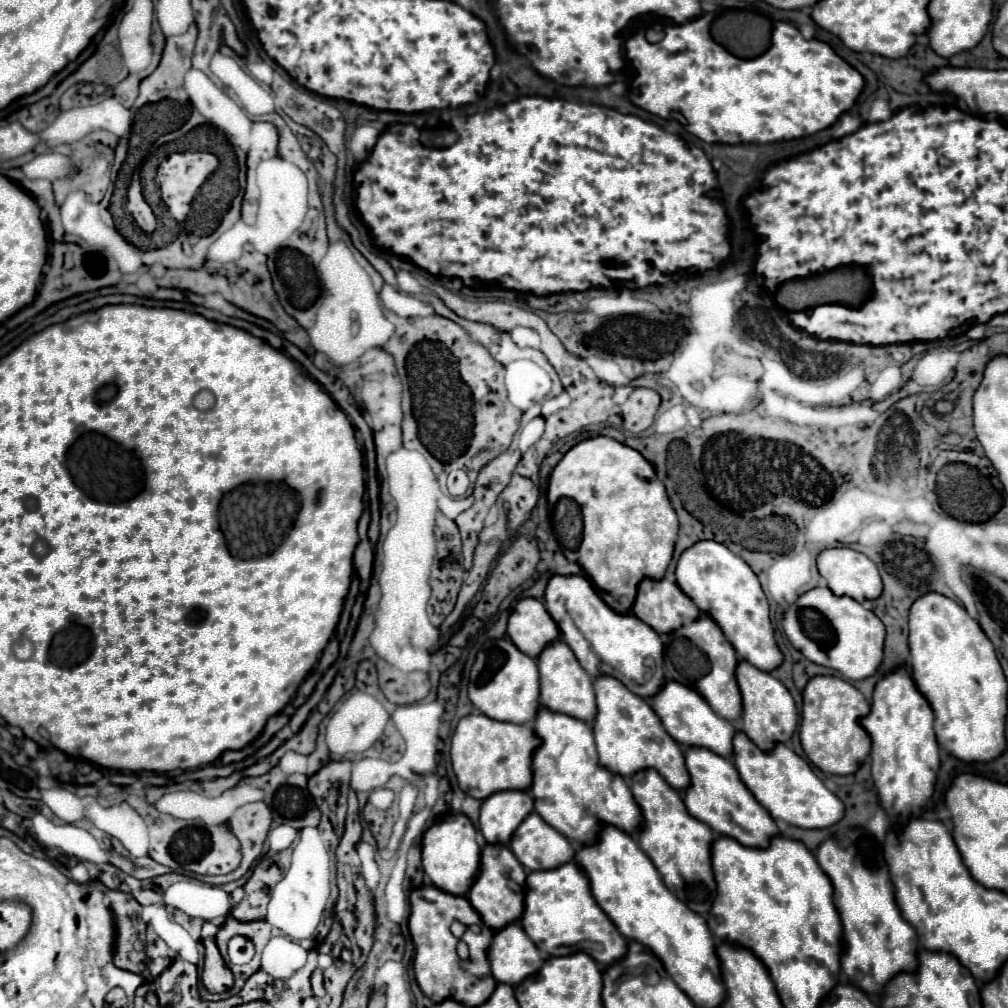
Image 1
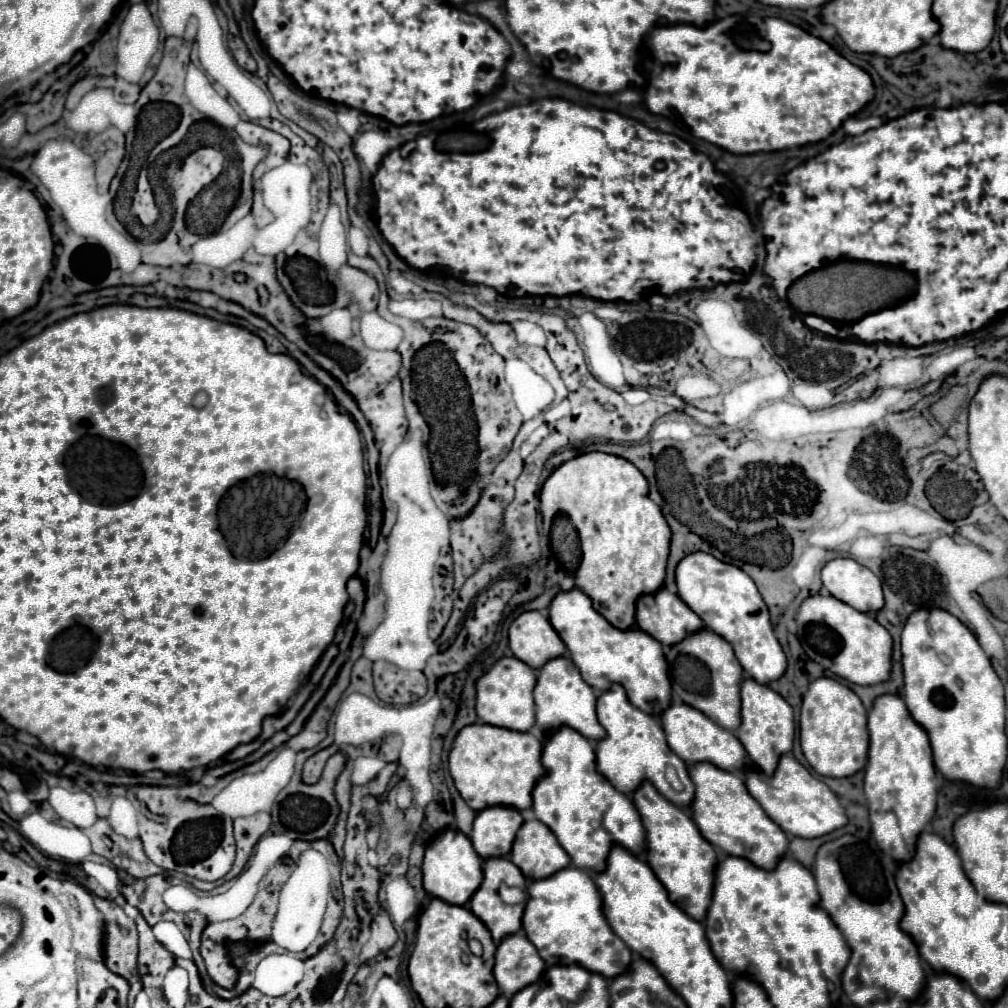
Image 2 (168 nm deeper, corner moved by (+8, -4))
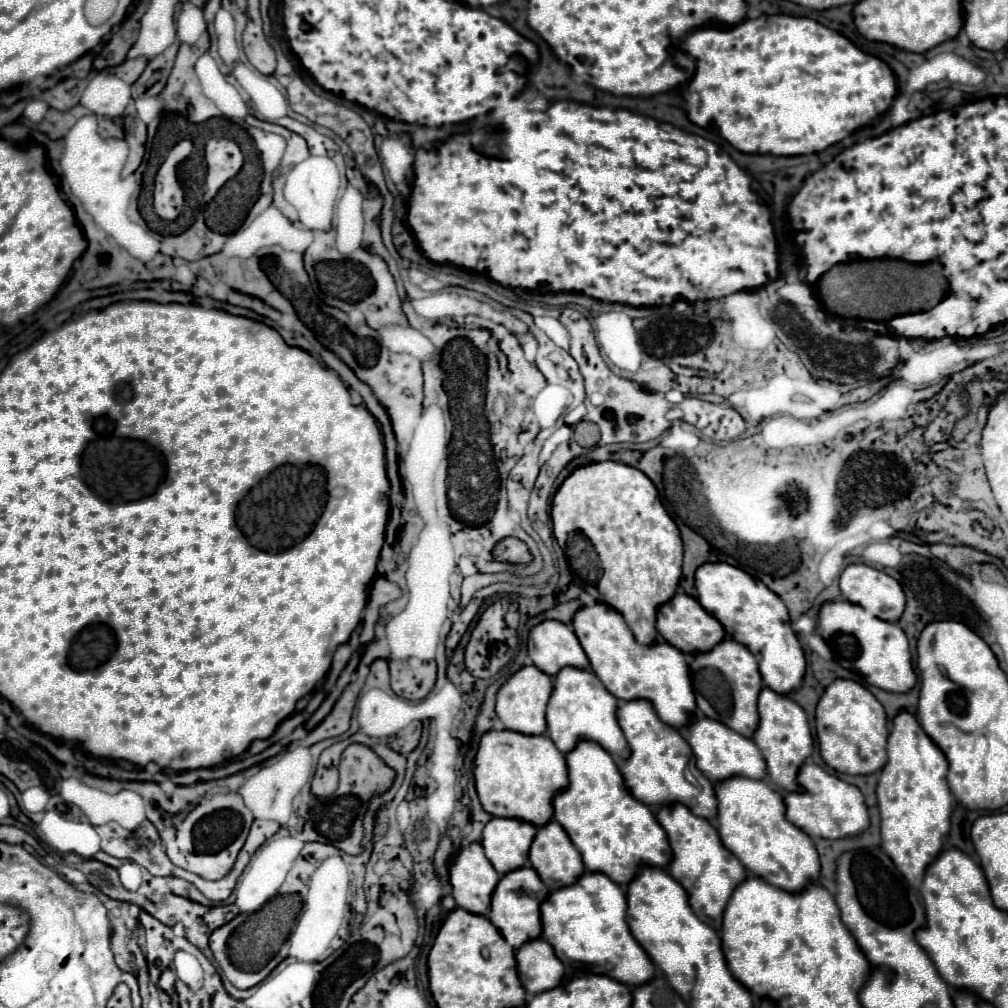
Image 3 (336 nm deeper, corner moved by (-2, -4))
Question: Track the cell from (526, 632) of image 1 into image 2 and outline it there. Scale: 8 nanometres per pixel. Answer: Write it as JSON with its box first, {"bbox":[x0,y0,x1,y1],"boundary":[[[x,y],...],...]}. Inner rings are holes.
{"bbox":[509,611,567,669],"boundary":[[[539,611],[521,613],[509,627],[509,647],[517,659],[541,669],[551,657],[565,655],[567,647]]]}

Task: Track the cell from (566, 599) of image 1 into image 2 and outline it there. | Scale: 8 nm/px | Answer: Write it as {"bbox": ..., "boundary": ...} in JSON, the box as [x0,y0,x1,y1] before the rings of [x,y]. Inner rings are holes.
{"bbox":[549,589,671,717],"boundary":[[[579,589],[559,593],[553,599],[549,611],[551,625],[567,645],[573,663],[581,671],[581,677],[593,689],[603,693],[613,683],[621,683],[627,689],[629,701],[645,713],[653,713],[653,717],[659,717],[671,705],[671,681],[667,671],[667,659],[659,641],[655,641],[641,629],[615,629],[605,617],[601,617],[593,609],[591,599],[585,593],[579,593]]]}

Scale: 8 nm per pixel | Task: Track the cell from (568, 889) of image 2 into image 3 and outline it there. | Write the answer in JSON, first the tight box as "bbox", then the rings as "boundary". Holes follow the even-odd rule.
{"bbox":[541,871,655,985],"boundary":[[[585,871],[573,885],[555,889],[541,903],[543,939],[553,945],[559,961],[575,971],[597,973],[613,977],[625,985],[643,985],[653,973],[655,965],[633,939],[625,923],[625,891],[603,873]]]}

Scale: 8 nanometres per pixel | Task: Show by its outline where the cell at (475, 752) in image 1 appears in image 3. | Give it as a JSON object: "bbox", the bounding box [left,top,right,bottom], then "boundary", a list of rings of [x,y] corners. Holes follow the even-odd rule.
{"bbox":[475,731,567,827],"boundary":[[[487,731],[481,737],[475,763],[475,789],[479,801],[493,817],[515,817],[537,827],[553,817],[551,799],[567,787],[565,755],[549,741],[547,735],[523,735],[515,731]]]}

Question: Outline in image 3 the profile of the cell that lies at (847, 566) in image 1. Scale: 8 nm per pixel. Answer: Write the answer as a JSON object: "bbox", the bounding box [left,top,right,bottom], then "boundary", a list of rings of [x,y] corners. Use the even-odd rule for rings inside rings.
{"bbox":[839,565,905,621],"boundary":[[[849,565],[841,573],[839,587],[847,601],[861,605],[883,621],[897,621],[905,609],[905,595],[901,585],[887,573],[869,565]]]}

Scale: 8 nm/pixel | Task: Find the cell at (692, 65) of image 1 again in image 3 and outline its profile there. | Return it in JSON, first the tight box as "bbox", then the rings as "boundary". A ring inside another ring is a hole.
{"bbox":[681,15,895,153],"boundary":[[[761,15],[723,31],[712,26],[698,28],[683,39],[681,49],[697,61],[693,79],[681,89],[689,121],[699,127],[713,123],[717,133],[741,153],[819,153],[855,129],[875,123],[895,97],[895,77],[881,59],[865,55],[847,37],[807,17]],[[751,107],[759,109],[757,117],[747,115]]]}

